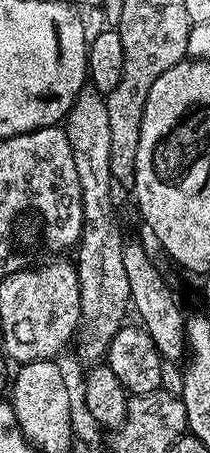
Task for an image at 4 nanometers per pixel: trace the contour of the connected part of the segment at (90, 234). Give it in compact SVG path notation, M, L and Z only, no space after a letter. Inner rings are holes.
M86 84L79 96L75 96L63 129L71 140L85 217L81 240L75 247L81 301L81 324L75 335L75 347L79 361L97 364L108 355L111 340L121 331L126 321L125 313L131 310L127 272L123 268L121 251L123 237L117 224L117 210L113 207L115 183L111 176L111 120L107 117L105 95L100 94L92 84Z

